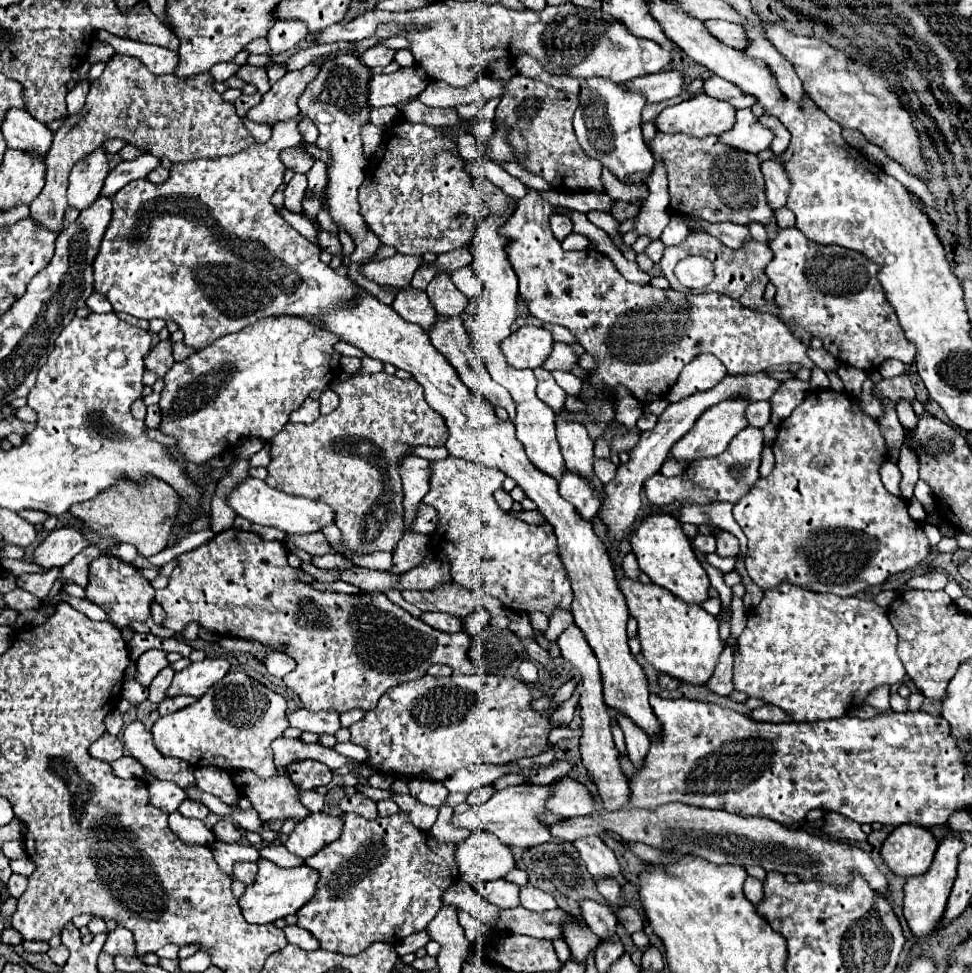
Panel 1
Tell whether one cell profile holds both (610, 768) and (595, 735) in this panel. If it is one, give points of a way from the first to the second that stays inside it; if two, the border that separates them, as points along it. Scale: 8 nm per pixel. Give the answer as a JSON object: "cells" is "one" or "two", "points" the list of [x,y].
{"cells":"one","points":[[597,763]]}

